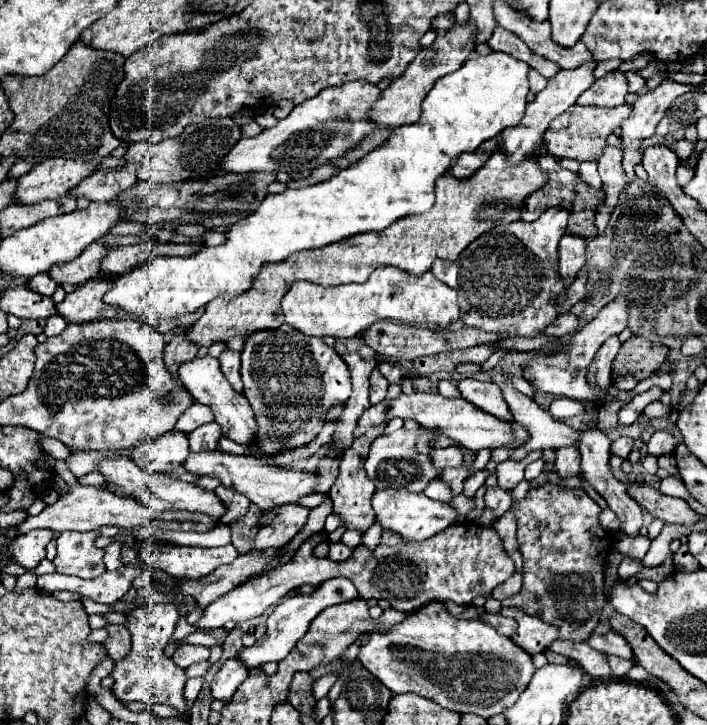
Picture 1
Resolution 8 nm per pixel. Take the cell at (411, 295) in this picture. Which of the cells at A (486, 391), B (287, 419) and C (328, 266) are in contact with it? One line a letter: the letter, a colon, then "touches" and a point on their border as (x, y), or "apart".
A: apart
B: touches (307, 334)
C: touches (368, 277)

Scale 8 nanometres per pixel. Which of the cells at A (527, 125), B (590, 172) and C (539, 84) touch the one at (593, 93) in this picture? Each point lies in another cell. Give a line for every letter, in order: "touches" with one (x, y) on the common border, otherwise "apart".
A: touches (584, 91)
B: apart
C: apart

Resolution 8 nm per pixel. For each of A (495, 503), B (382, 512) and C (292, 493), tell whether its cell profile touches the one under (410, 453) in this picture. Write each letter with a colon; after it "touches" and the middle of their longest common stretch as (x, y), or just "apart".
A: apart
B: touches (400, 488)
C: apart

